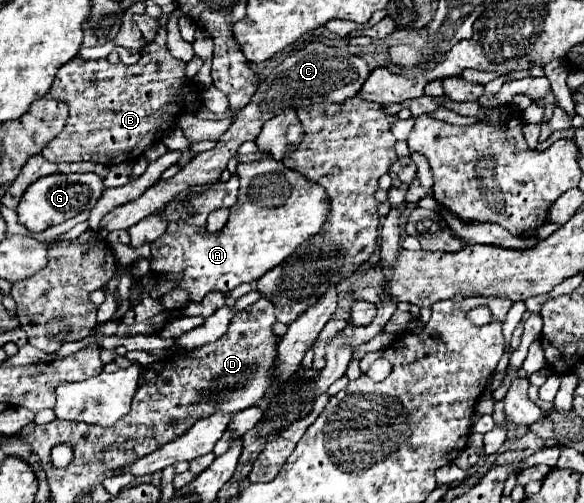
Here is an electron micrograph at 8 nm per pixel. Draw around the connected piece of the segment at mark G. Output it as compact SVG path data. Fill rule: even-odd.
M73 173L73 175L49 175L43 177L39 181L35 181L25 195L21 197L21 203L17 207L17 215L19 215L19 223L23 227L27 227L31 233L41 233L47 227L59 225L75 215L79 215L81 211L89 211L95 207L97 199L103 193L103 179L95 173Z

